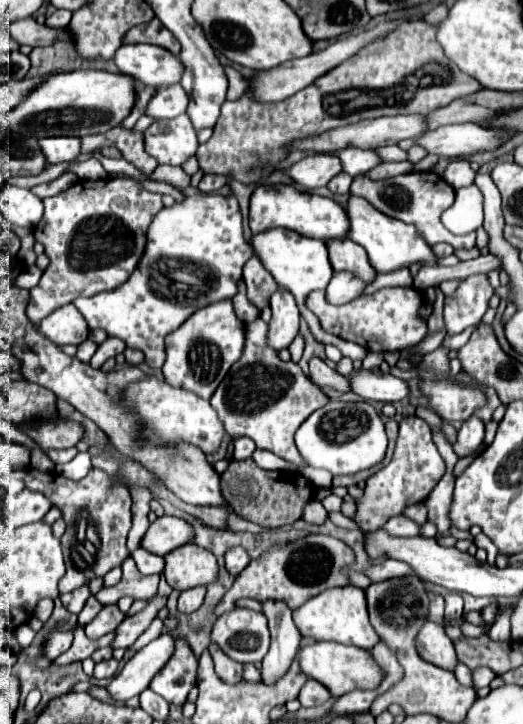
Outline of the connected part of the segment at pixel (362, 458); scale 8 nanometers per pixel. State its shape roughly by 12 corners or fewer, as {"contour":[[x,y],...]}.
{"contour":[[328,402],[296,430],[312,468],[356,474],[382,462],[368,402]]}

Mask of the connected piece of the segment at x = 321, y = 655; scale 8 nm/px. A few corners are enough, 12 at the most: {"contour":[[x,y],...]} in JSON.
{"contour":[[338,642],[298,652],[300,670],[332,696],[370,690],[382,670],[370,652]]}

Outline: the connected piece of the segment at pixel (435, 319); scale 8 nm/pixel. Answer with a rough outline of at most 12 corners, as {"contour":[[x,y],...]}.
{"contour":[[434,286],[436,300],[427,321],[428,335],[445,328],[443,307],[445,296]]}

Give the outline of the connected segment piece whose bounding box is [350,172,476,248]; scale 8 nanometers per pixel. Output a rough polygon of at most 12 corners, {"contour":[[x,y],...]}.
{"contour":[[434,172],[372,182],[354,178],[350,194],[414,224],[430,246],[472,248],[476,232],[458,236],[440,216],[454,188]]}

